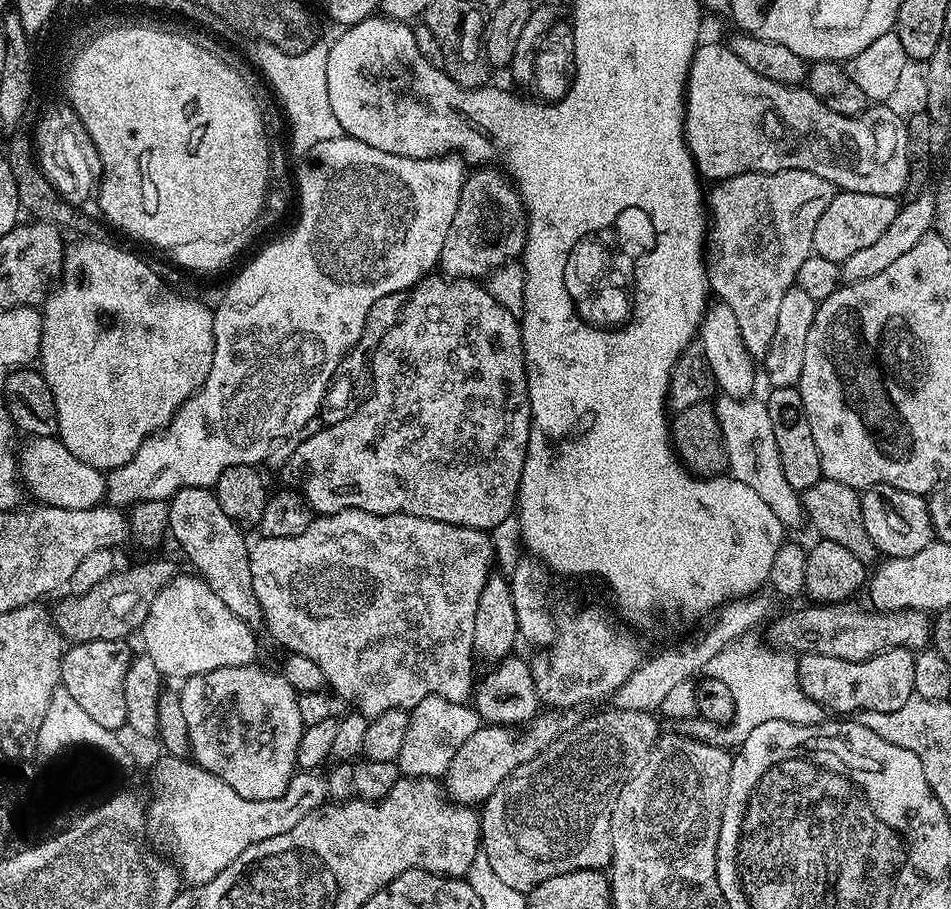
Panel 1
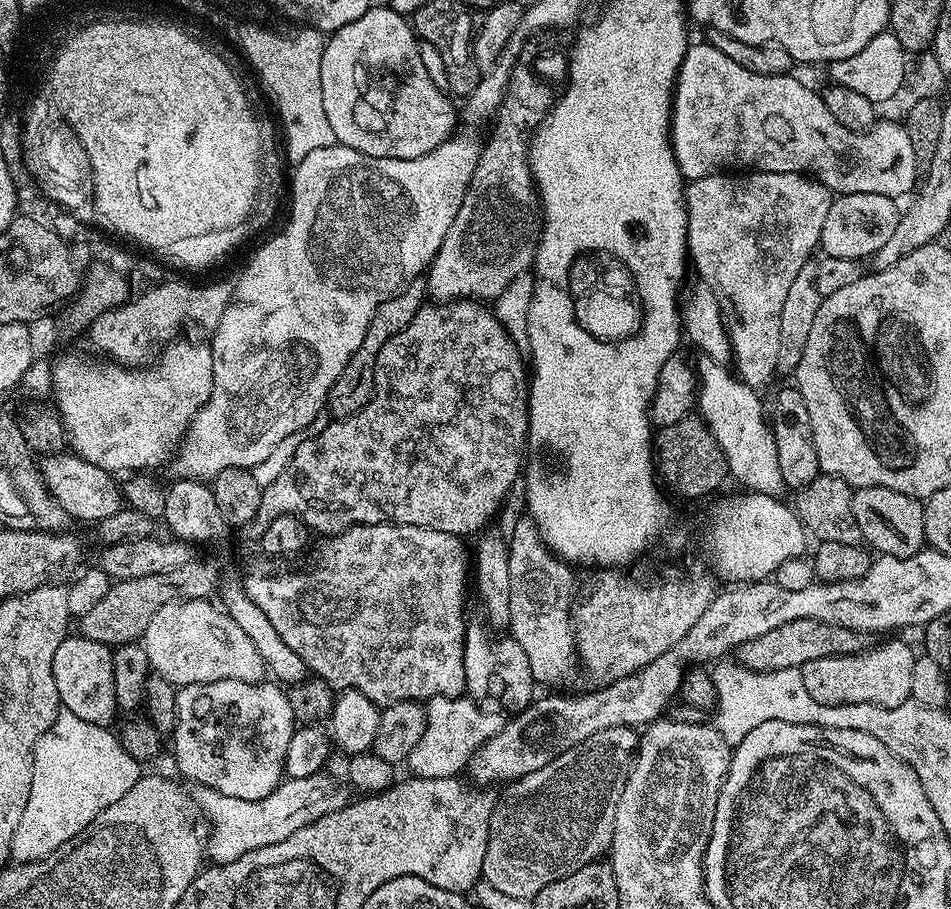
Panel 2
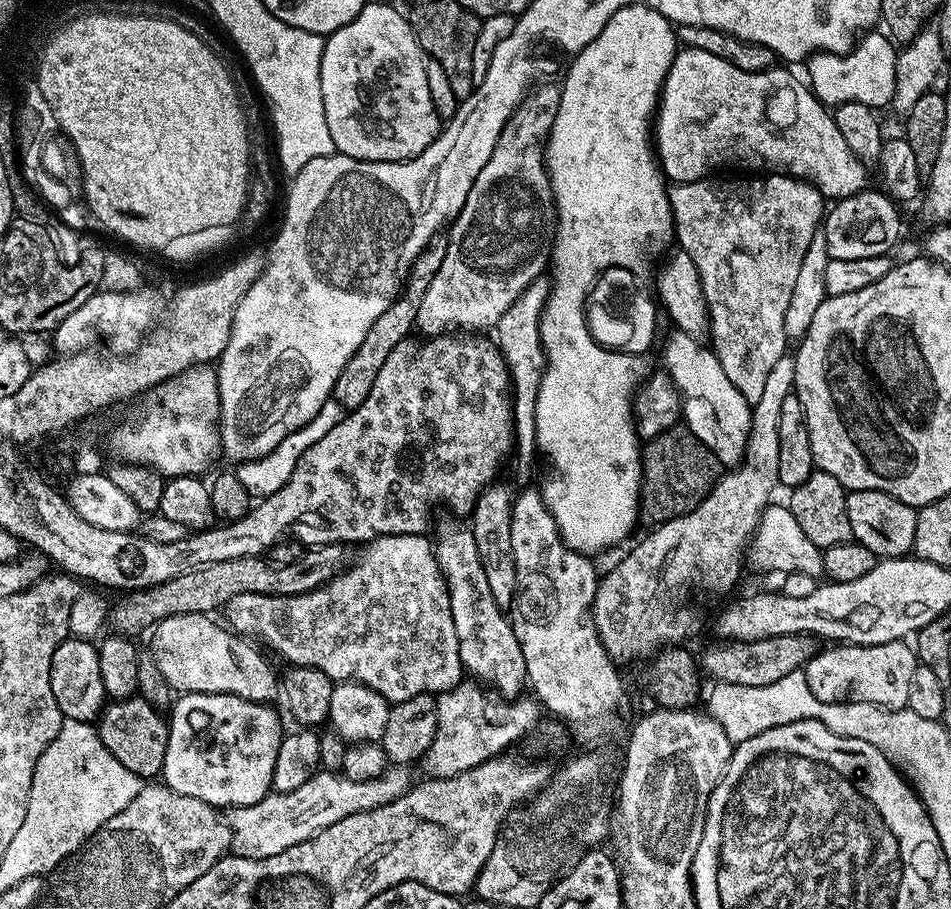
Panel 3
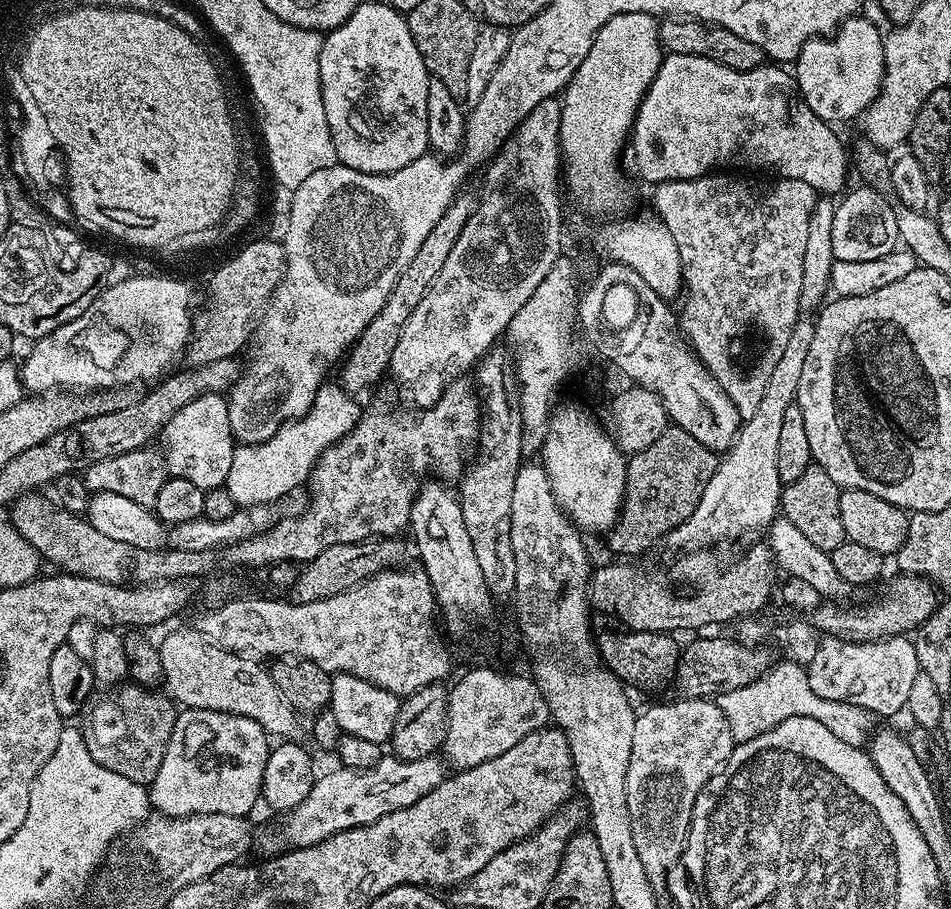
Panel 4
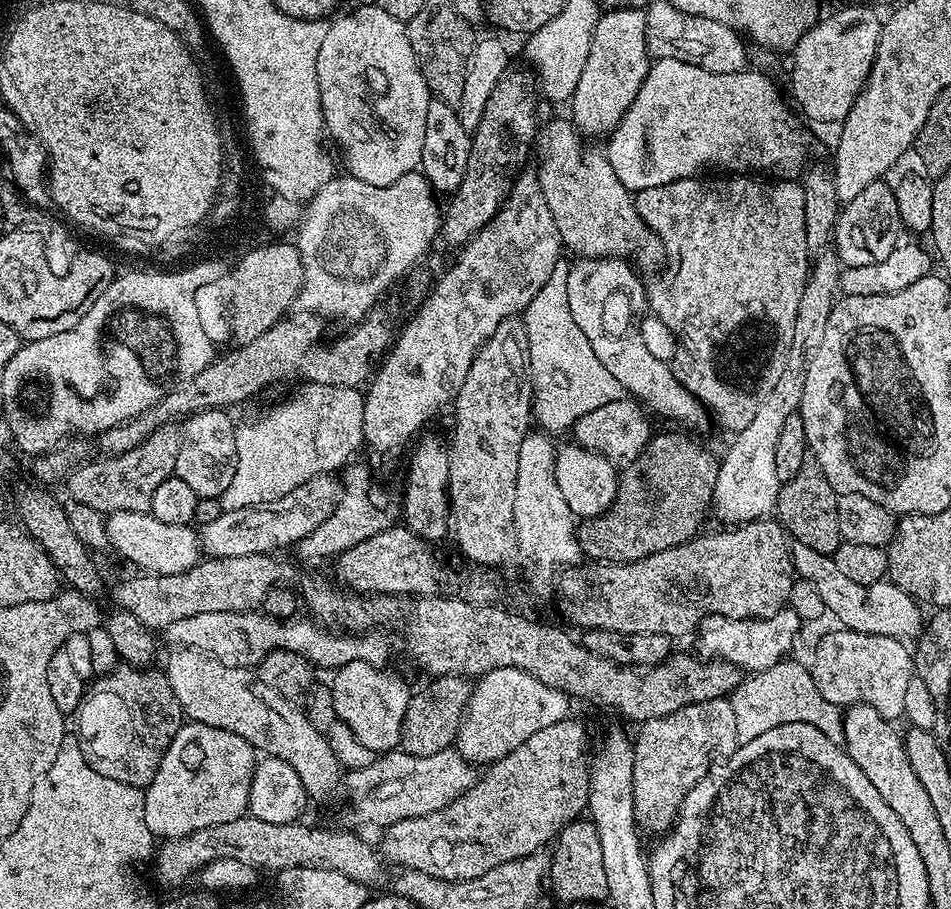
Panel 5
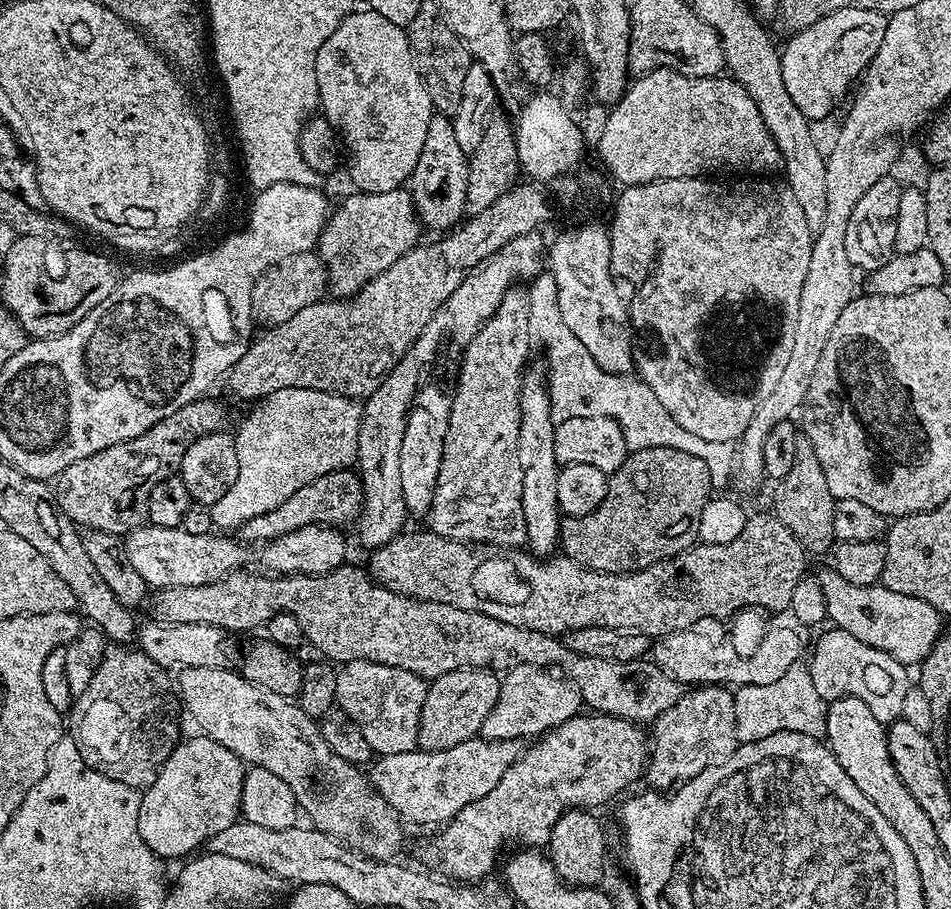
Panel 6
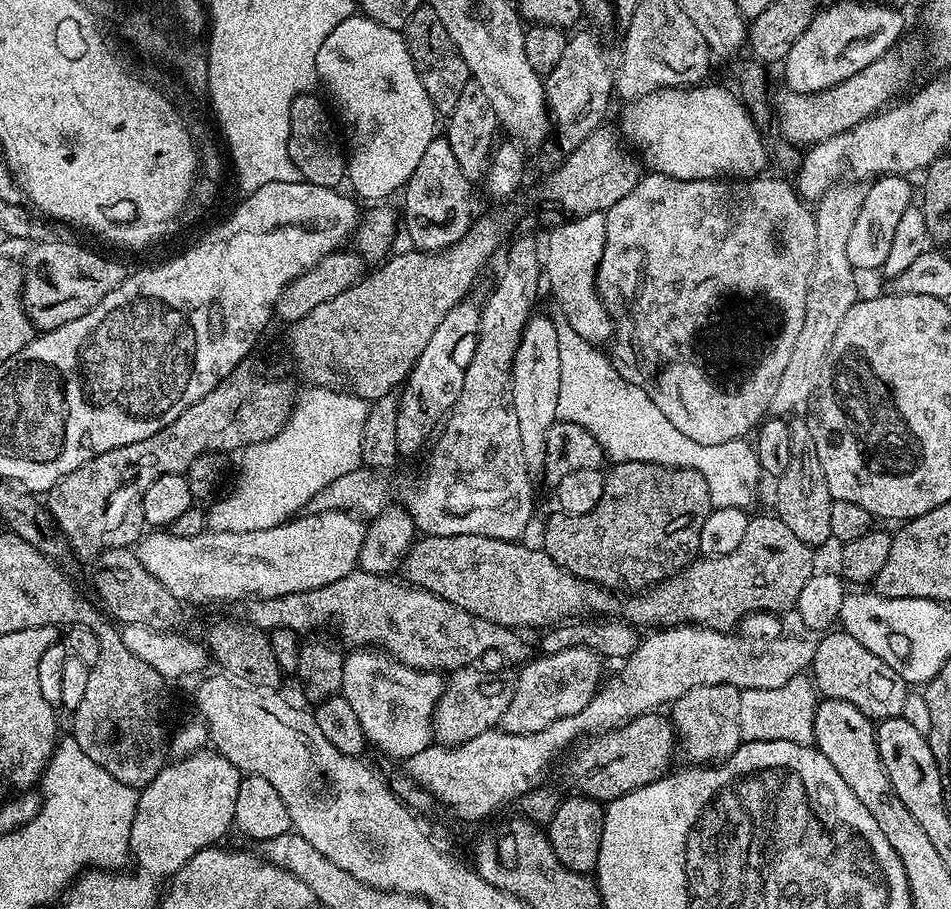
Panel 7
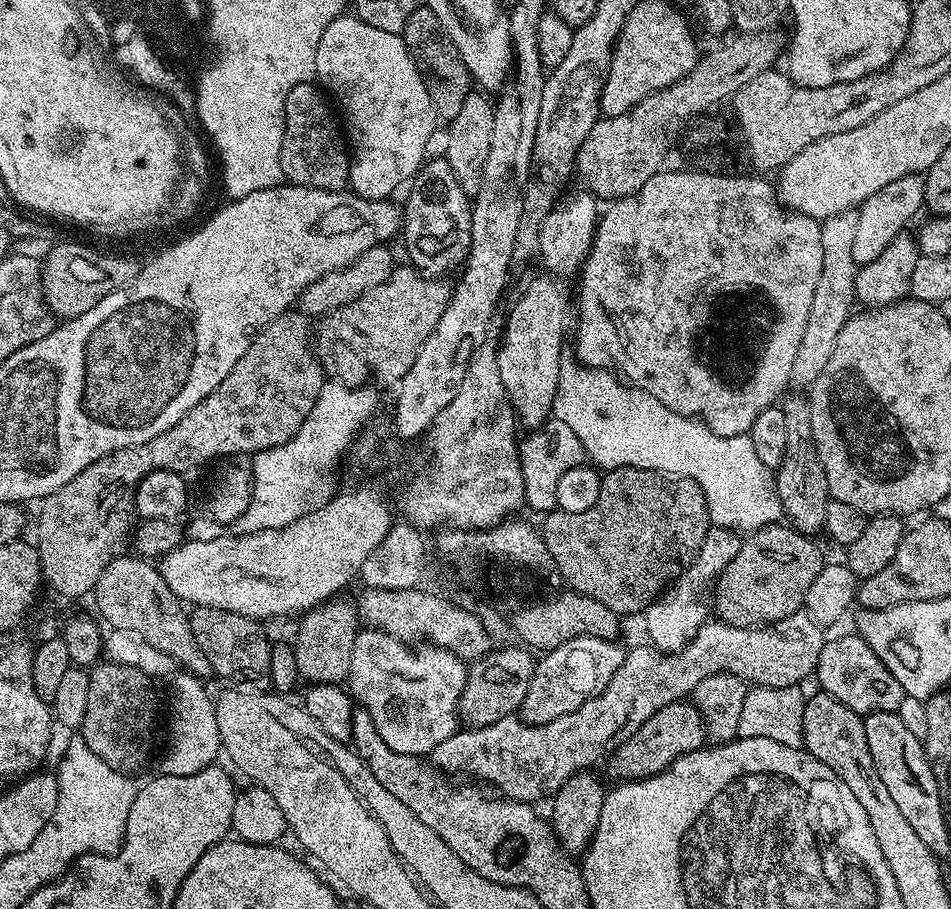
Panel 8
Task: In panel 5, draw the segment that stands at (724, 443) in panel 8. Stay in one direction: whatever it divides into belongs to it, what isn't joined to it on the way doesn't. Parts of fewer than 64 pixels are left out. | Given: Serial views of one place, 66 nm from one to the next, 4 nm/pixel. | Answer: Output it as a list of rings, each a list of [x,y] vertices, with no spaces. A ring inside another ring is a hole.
[[[561,262],[550,274],[546,286],[538,290],[536,297],[530,302],[530,306],[525,308],[522,319],[526,326],[528,335],[528,371],[532,381],[532,407],[530,416],[533,421],[538,423],[539,431],[547,432],[549,436],[559,437],[559,432],[567,433],[582,414],[590,410],[598,410],[598,406],[606,406],[606,402],[625,399],[626,393],[623,386],[598,362],[586,334],[578,330],[574,318],[570,315],[570,302],[566,298],[566,278],[568,277],[569,265]]]

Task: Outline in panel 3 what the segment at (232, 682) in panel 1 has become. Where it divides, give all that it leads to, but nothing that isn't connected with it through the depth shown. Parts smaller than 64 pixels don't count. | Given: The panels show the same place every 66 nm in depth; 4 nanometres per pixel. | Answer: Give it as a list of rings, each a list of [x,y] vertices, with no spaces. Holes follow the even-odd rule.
[[[183,693],[170,709],[162,783],[178,794],[198,798],[217,810],[254,806],[254,802],[273,791],[274,762],[278,762],[281,739],[280,720],[267,703],[230,694]]]

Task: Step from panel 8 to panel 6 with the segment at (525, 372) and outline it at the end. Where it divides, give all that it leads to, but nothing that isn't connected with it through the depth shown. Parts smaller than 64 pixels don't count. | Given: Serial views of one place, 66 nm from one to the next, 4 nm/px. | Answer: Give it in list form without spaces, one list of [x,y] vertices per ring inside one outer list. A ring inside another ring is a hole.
[[[529,371],[520,389],[520,429],[518,463],[522,466],[522,514],[526,518],[527,547],[532,555],[548,558],[560,543],[562,513],[558,502],[560,468],[554,458],[556,424],[550,406],[550,394],[543,371]]]

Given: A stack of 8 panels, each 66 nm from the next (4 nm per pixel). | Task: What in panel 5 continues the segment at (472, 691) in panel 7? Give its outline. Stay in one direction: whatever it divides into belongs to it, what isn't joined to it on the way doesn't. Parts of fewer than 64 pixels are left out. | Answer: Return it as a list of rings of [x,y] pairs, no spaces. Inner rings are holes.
[[[438,676],[427,682],[429,684],[421,692],[411,693],[406,718],[402,722],[400,748],[415,756],[447,752],[455,745],[460,721],[464,718],[468,699],[472,696],[473,685],[462,676]]]

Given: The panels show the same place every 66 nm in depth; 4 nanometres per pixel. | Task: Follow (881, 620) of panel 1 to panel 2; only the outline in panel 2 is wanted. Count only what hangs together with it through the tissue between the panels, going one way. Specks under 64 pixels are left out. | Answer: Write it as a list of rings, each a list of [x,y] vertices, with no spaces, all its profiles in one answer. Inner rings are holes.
[[[799,620],[786,622],[778,630],[769,630],[762,638],[750,638],[734,656],[743,667],[751,672],[769,672],[786,668],[803,668],[806,662],[826,658],[827,656],[853,656],[855,652],[865,651],[865,637],[854,630],[834,626],[817,620]]]

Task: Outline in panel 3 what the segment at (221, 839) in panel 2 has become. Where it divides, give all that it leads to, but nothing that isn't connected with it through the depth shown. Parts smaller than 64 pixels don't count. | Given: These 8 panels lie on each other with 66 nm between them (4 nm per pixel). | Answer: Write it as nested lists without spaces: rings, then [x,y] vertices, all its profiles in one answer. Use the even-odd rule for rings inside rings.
[[[389,766],[378,778],[356,782],[340,772],[317,770],[310,779],[302,782],[302,786],[298,786],[298,790],[273,791],[254,802],[254,806],[231,809],[226,816],[228,825],[232,827],[231,851],[246,858],[270,858],[270,854],[282,854],[282,850],[306,842],[311,836],[326,830],[326,826],[334,826],[334,822],[342,822],[342,818],[348,818],[350,814],[394,802],[394,798],[408,791],[414,783],[414,777],[408,772],[411,771],[404,766]]]

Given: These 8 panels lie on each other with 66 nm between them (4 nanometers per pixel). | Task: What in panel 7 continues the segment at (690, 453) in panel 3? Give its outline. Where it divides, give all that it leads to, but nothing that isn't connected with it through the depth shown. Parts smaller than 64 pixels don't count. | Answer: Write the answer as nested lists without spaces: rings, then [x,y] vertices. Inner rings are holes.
[[[622,460],[611,467],[604,477],[602,498],[598,498],[594,510],[586,510],[586,514],[553,511],[553,516],[544,524],[542,548],[554,558],[554,562],[558,562],[558,566],[579,580],[587,580],[620,594],[635,594],[667,578],[669,570],[679,570],[692,563],[700,552],[702,522],[706,522],[712,513],[712,499],[706,478],[693,468],[667,468],[665,464],[633,460]]]

